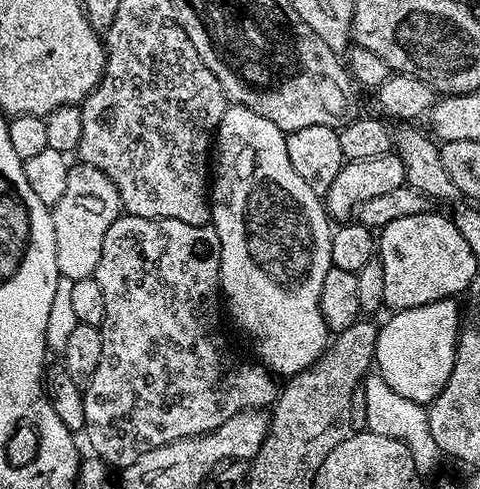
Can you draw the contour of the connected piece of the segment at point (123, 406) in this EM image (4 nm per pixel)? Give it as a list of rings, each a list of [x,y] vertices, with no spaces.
[[[122,213],[121,217],[111,224],[111,228],[107,228],[107,236],[103,236],[103,252],[99,256],[99,264],[97,265],[97,273],[95,275],[99,288],[103,288],[103,300],[105,301],[107,312],[103,316],[103,324],[101,325],[101,335],[103,336],[103,353],[99,359],[99,369],[95,371],[95,376],[91,376],[89,385],[84,387],[83,393],[85,399],[83,400],[83,416],[85,417],[85,429],[83,437],[89,441],[89,446],[94,455],[102,458],[103,461],[111,468],[124,468],[135,464],[135,460],[139,460],[139,456],[143,456],[143,452],[151,452],[151,448],[159,448],[163,444],[171,444],[180,438],[194,438],[200,434],[211,432],[215,428],[219,428],[219,424],[227,424],[227,420],[231,420],[231,416],[243,413],[244,410],[260,410],[262,408],[272,407],[277,400],[279,393],[279,382],[270,371],[266,370],[264,366],[253,362],[241,362],[238,366],[233,366],[233,354],[229,351],[229,342],[221,335],[221,314],[223,318],[223,306],[219,301],[219,287],[221,284],[221,245],[219,244],[219,236],[212,225],[196,226],[195,224],[183,224],[183,220],[167,220],[166,218],[144,218],[143,216],[135,216],[134,214]]]

